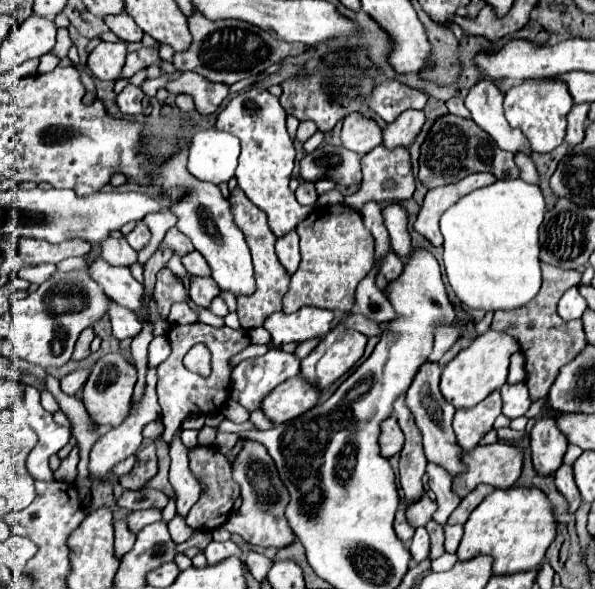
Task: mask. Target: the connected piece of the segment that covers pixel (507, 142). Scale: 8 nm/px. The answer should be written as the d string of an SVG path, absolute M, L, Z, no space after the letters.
M482 80L474 84L470 94L466 96L466 108L472 112L472 120L484 132L488 132L502 150L508 150L512 154L524 152L530 156L532 150L524 134L520 134L520 130L512 130L504 118L502 98L504 96L496 84Z

